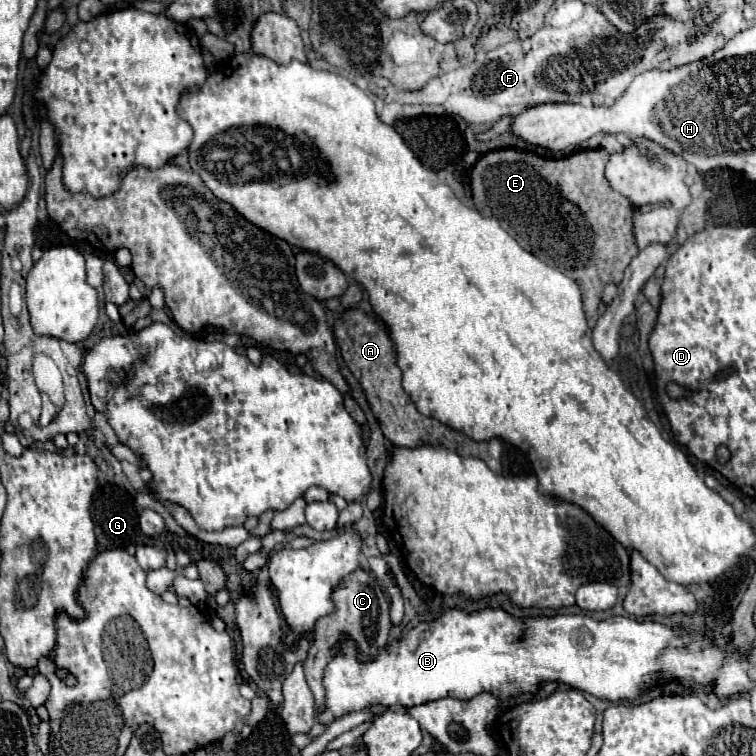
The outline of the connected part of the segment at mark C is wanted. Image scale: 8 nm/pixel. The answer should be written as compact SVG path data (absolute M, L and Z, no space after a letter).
M356 569L346 575L346 579L340 581L340 585L332 591L332 603L334 611L330 615L324 615L316 621L312 631L312 643L308 649L308 657L304 661L304 673L308 679L308 685L314 693L316 705L322 705L324 701L324 687L322 687L322 671L328 665L328 659L336 653L336 645L344 635L350 635L360 643L360 659L370 659L376 655L376 651L388 641L390 631L390 613L388 613L388 599L376 581L376 575L366 569Z

